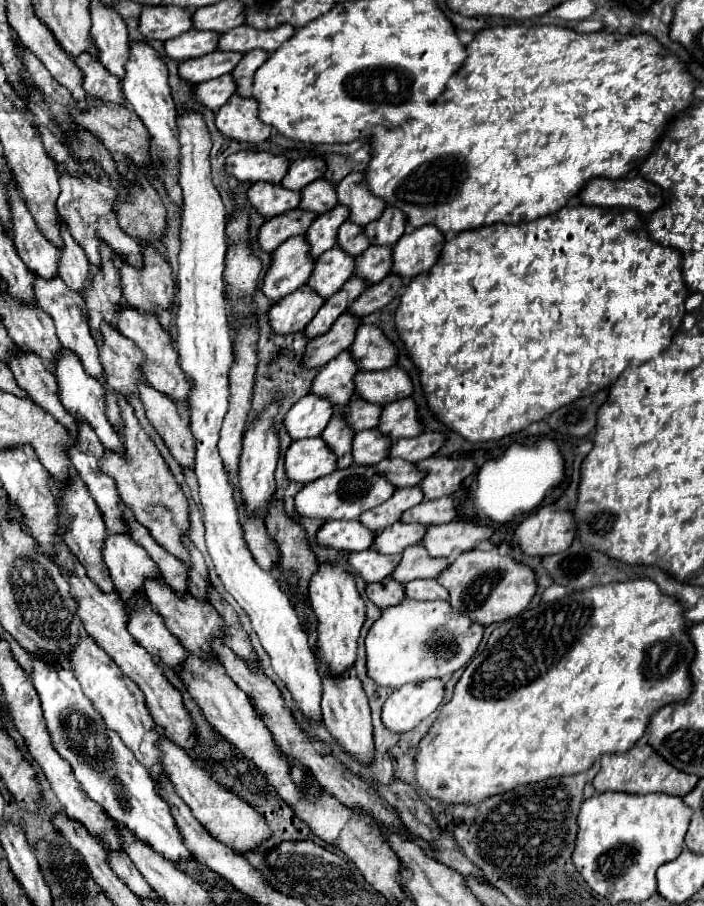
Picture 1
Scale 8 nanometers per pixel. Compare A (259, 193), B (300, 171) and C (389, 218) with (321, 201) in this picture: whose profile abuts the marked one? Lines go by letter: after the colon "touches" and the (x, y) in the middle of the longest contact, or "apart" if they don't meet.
A: touches (301, 199)
B: touches (312, 181)
C: apart

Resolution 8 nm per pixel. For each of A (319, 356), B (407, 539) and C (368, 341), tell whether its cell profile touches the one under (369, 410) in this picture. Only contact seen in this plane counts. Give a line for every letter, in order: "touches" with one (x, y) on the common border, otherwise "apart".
A: apart
B: apart
C: apart

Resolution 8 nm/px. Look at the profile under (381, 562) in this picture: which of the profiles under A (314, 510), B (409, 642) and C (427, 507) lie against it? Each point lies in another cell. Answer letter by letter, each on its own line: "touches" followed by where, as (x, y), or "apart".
A: apart
B: apart
C: apart

